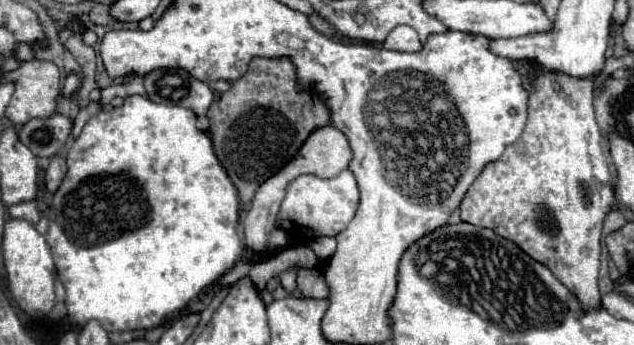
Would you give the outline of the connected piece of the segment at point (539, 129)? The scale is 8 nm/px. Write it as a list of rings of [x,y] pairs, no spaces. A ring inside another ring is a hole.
[[[538,63],[536,65],[536,75],[532,77],[532,89],[528,91],[528,121],[526,121],[526,127],[522,131],[522,135],[506,147],[504,155],[492,163],[488,163],[482,173],[478,175],[478,179],[470,185],[470,189],[466,191],[462,203],[460,203],[460,219],[464,223],[470,223],[470,225],[476,225],[476,227],[486,227],[486,229],[492,229],[496,235],[500,237],[506,237],[510,241],[514,241],[524,253],[528,253],[534,261],[546,265],[554,277],[566,287],[570,289],[580,305],[582,305],[582,311],[590,311],[590,309],[600,309],[602,301],[600,301],[600,289],[598,289],[598,271],[600,271],[600,235],[602,235],[602,223],[604,223],[604,217],[610,213],[610,209],[614,207],[614,195],[612,195],[612,173],[610,173],[610,163],[608,163],[608,146],[602,136],[599,126],[596,125],[596,119],[594,119],[594,79],[596,75],[590,75],[590,77],[572,77],[572,75],[566,75],[566,73],[560,73],[560,71],[544,71]],[[582,185],[586,185],[590,189],[590,205],[584,205],[584,195],[582,195]]]

